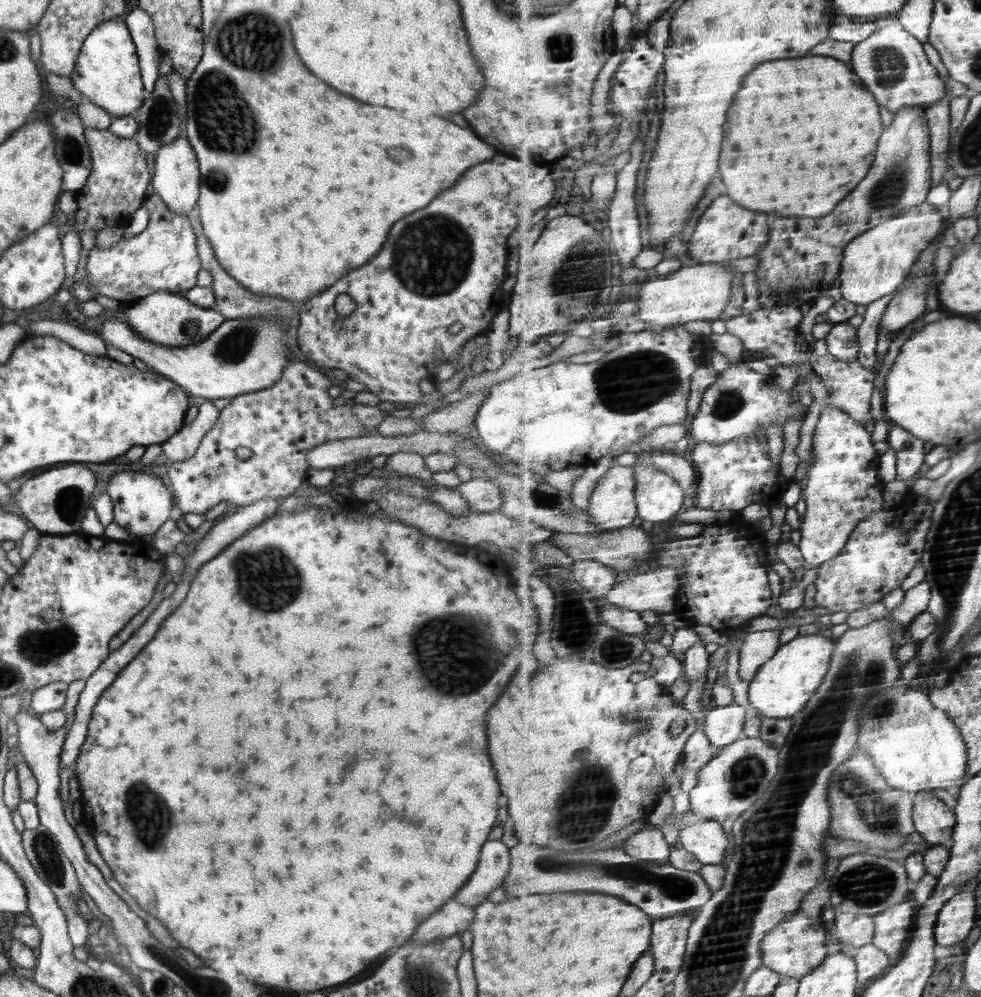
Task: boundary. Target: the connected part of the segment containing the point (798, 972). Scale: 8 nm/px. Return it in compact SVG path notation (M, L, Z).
M798 910L784 924L777 926L766 935L762 943L765 965L785 978L802 981L828 959L826 938L828 938L828 929L822 919L810 918L806 913Z

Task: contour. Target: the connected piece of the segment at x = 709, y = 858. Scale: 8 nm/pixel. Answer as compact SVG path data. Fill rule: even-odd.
M701 819L696 826L688 826L680 832L683 848L696 854L707 864L720 864L726 858L730 838L724 826L714 819Z

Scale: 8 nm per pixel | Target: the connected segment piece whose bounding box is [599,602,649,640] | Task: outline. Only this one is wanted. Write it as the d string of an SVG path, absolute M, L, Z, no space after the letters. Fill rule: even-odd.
M604 603L600 608L600 619L606 625L627 634L636 635L646 640L649 625L644 622L643 614L639 610L628 610L614 603Z

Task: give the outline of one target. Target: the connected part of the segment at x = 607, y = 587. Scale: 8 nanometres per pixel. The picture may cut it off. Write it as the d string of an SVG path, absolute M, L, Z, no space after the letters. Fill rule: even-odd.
M596 560L578 561L572 566L572 578L589 590L590 594L604 596L618 583L614 569Z

